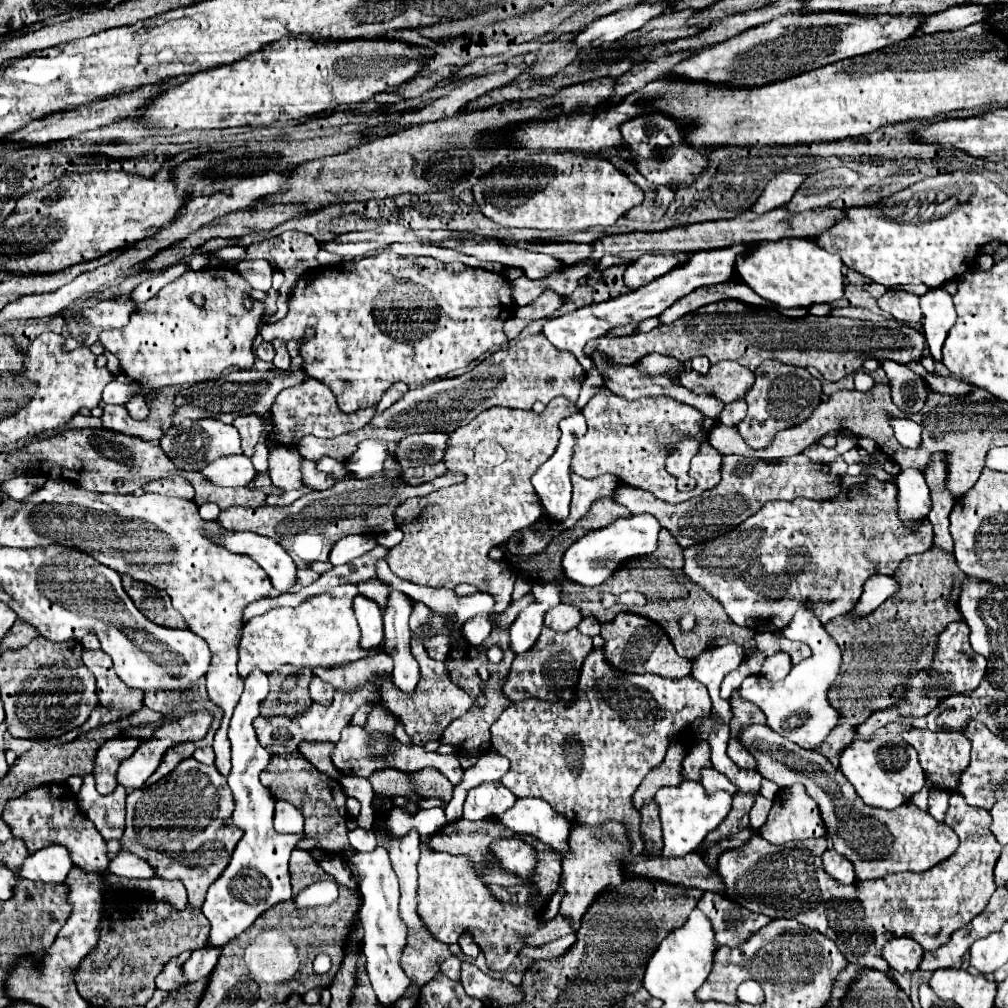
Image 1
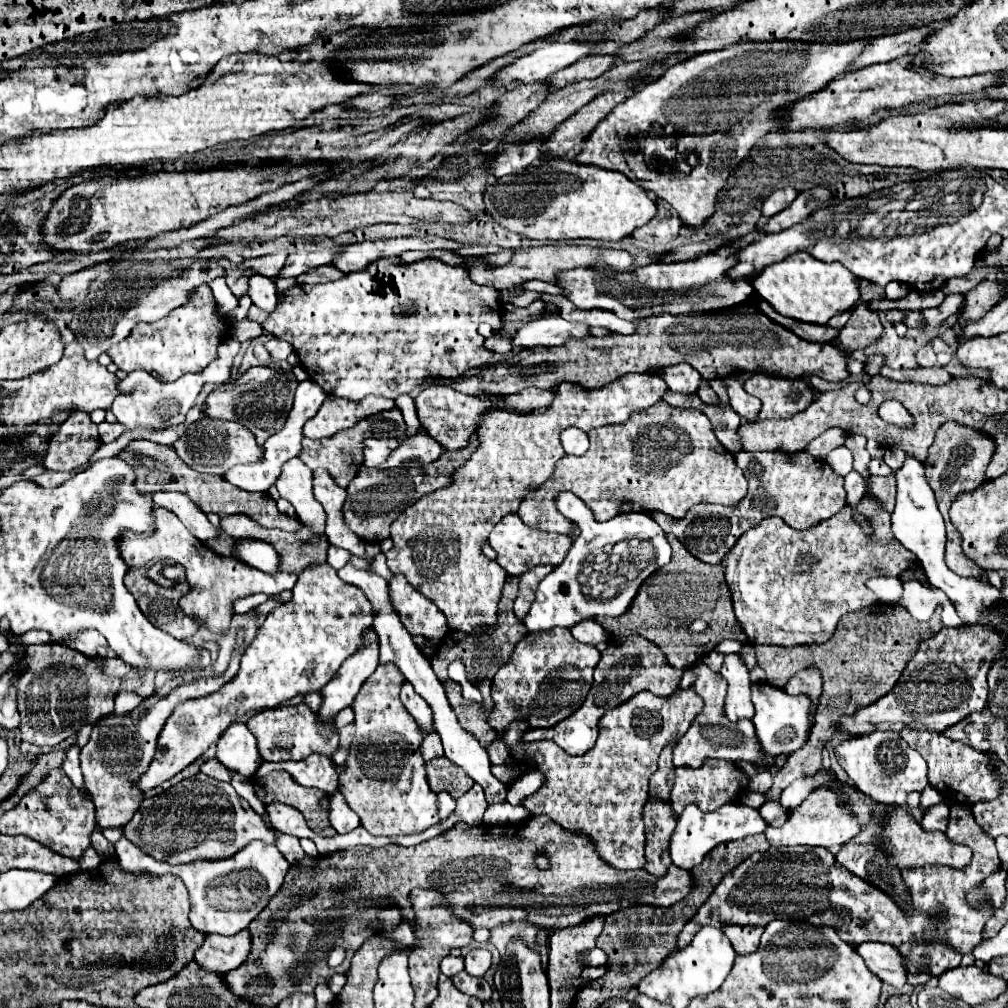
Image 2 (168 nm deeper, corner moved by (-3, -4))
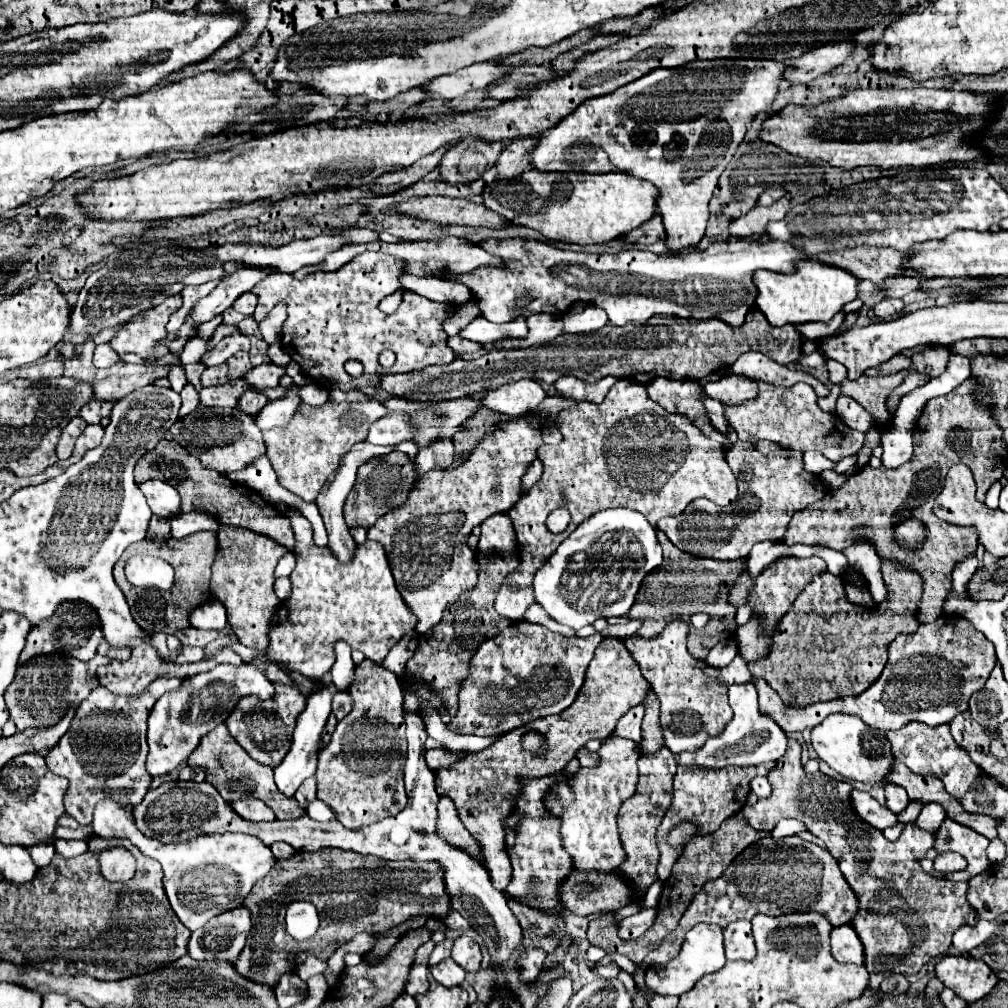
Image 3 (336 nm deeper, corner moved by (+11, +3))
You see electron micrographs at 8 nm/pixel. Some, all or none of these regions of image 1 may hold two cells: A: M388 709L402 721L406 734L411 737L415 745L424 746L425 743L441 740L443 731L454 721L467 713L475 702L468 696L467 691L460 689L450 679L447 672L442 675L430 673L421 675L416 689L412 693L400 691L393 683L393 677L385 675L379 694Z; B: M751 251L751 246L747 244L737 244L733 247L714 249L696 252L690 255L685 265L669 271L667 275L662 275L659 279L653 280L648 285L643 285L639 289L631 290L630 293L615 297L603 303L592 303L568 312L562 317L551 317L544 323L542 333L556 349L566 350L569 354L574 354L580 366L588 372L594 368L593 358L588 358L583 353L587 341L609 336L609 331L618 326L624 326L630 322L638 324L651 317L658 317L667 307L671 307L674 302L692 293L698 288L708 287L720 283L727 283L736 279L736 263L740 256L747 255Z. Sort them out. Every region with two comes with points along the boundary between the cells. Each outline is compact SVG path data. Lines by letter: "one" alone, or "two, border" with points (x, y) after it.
A: one
B: one

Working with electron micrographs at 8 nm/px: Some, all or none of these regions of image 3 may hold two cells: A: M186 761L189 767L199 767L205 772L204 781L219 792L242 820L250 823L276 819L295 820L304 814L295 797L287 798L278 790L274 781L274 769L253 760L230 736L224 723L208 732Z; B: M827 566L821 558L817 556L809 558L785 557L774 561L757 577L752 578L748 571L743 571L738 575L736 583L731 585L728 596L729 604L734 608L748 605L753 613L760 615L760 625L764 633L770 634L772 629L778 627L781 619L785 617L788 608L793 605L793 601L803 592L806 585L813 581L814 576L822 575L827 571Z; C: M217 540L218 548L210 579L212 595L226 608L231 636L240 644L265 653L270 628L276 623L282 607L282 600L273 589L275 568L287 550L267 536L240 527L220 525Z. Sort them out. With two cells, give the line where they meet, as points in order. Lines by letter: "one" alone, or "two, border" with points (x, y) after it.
A: two, border (229, 804), (233, 800), (245, 796), (258, 798), (274, 813), (275, 819)
B: one
C: one

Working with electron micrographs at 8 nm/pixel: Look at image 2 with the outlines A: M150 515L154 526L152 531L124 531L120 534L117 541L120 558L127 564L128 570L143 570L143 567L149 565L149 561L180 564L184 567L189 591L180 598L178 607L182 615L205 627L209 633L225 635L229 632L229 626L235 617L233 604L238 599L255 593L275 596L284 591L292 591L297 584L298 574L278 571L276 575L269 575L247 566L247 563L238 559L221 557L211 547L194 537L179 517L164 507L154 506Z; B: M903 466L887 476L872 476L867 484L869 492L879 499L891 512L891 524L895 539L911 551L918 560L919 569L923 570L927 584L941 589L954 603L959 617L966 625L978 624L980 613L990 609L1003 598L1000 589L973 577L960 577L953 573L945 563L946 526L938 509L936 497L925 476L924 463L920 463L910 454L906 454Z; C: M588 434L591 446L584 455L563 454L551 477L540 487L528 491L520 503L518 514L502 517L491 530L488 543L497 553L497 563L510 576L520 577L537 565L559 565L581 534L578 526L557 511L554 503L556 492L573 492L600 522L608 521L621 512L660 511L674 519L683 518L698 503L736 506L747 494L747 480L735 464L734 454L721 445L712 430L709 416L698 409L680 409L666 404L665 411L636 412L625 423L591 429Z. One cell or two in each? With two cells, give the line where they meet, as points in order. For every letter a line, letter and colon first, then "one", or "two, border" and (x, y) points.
A: one
B: two, border (894, 473), (895, 501), (892, 512)
C: two, border (518, 514), (528, 524), (545, 531), (567, 533), (572, 524)

